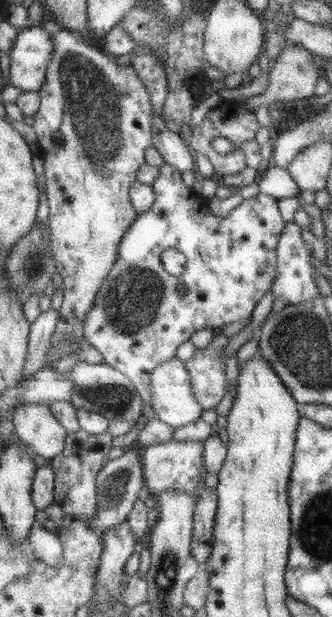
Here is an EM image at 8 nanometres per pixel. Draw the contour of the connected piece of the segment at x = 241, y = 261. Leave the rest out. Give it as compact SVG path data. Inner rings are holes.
M165 163L160 167L160 176L156 178L156 182L152 184L154 189L155 202L152 207L137 215L130 229L124 234L119 245L119 254L114 262L105 283L100 286L98 295L96 296L92 309L88 312L86 320L84 320L85 341L93 345L100 353L104 362L112 366L114 369L121 371L136 386L136 391L141 395L143 403L153 405L153 391L151 388L151 373L155 367L158 367L164 361L176 358L178 346L184 341L188 341L190 336L197 331L208 328L223 328L224 325L233 324L237 321L244 322L246 318L250 318L256 303L262 299L263 295L271 291L272 284L277 276L277 245L282 235L284 226L287 224L281 216L278 200L270 195L258 193L255 197L245 199L240 205L237 205L226 217L216 217L212 210L208 207L208 198L204 198L200 194L196 194L193 189L188 189L181 177L181 172L174 169L171 165ZM169 247L174 247L184 253L187 262L185 264L185 272L179 276L168 274L164 270L160 255Z

